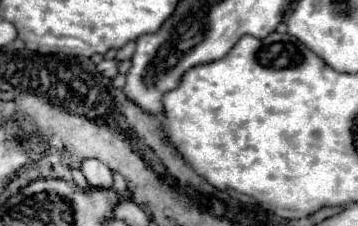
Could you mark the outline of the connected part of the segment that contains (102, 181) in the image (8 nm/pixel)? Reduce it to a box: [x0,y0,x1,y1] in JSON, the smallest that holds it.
[81,159,113,189]

